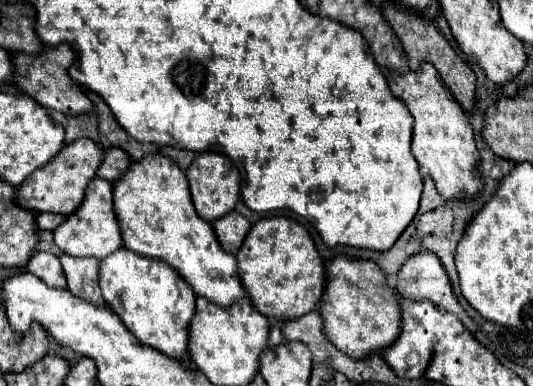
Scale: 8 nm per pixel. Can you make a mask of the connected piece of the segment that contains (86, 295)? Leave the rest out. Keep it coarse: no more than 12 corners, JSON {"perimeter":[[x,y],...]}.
{"perimeter":[[59,259],[69,291],[103,307],[97,259]]}

